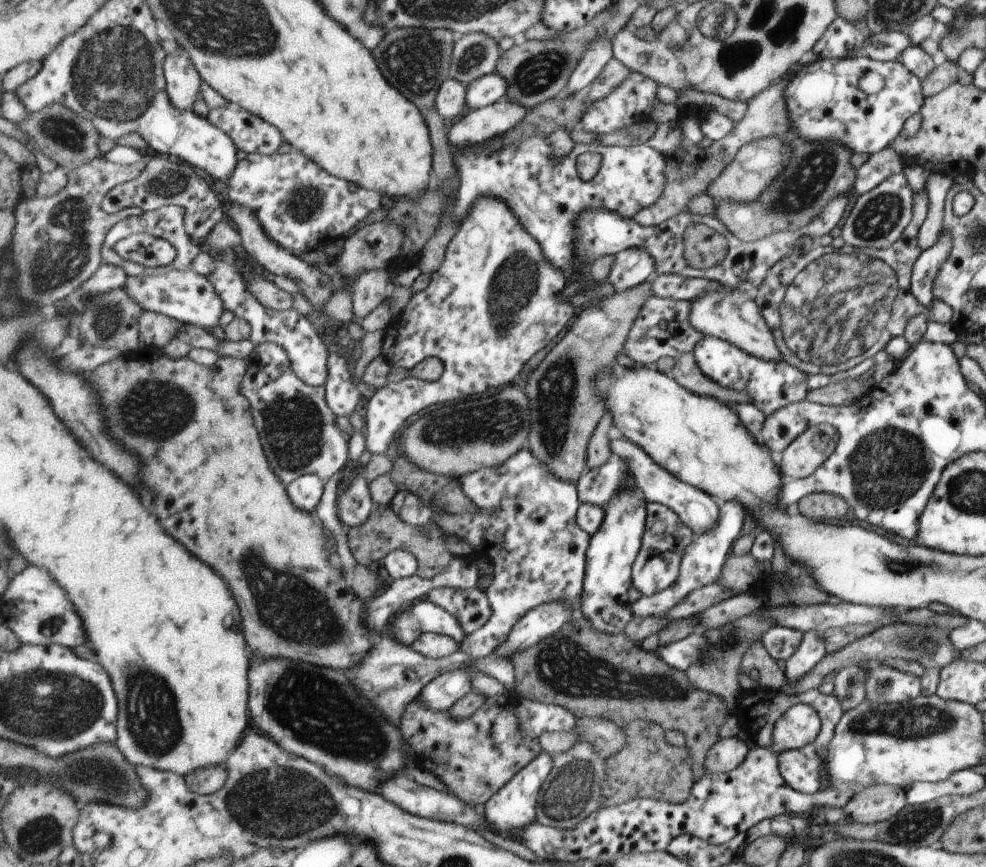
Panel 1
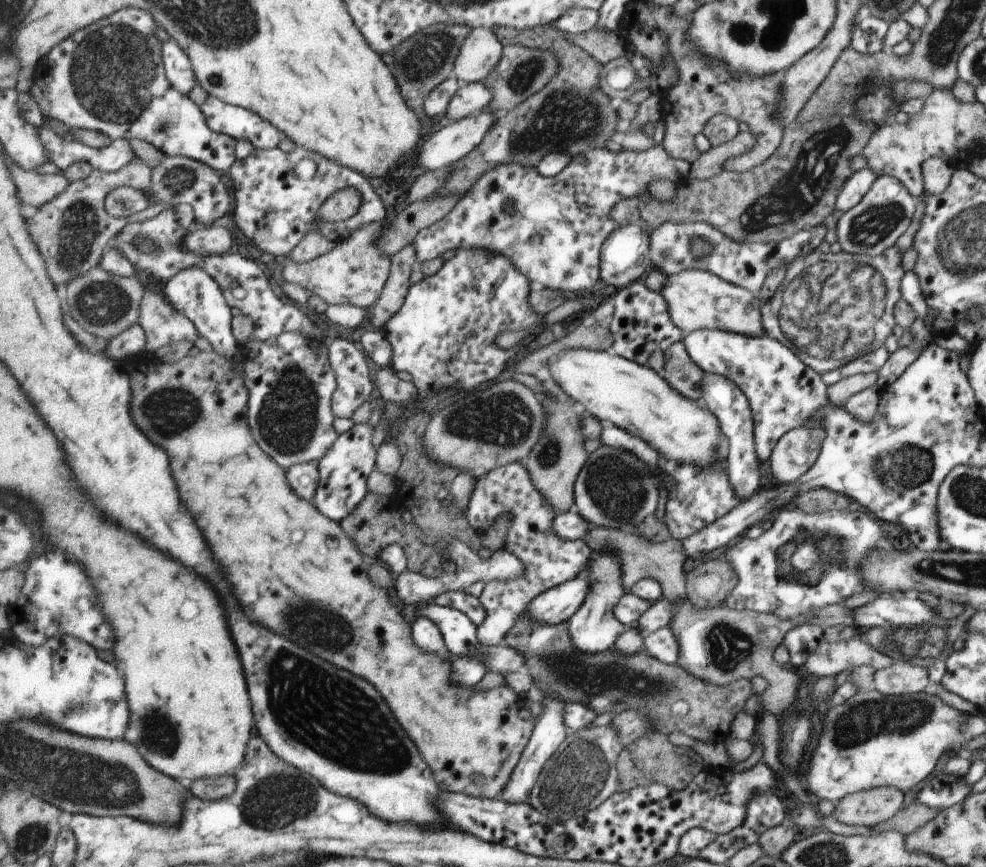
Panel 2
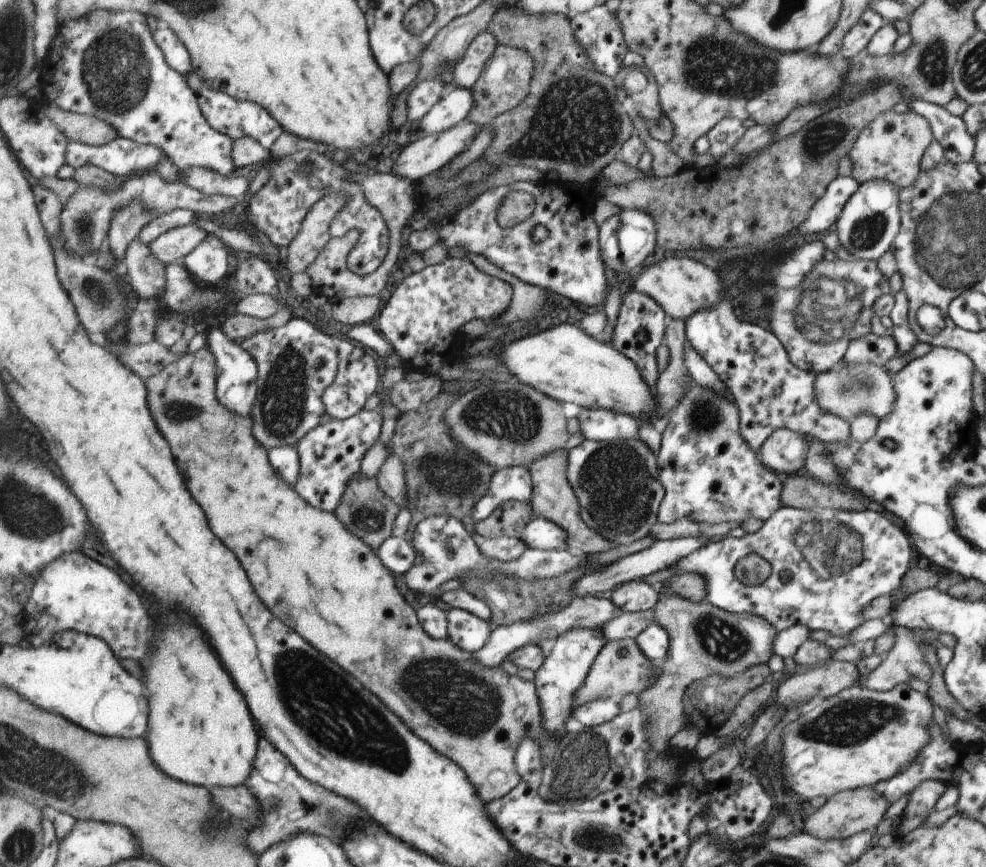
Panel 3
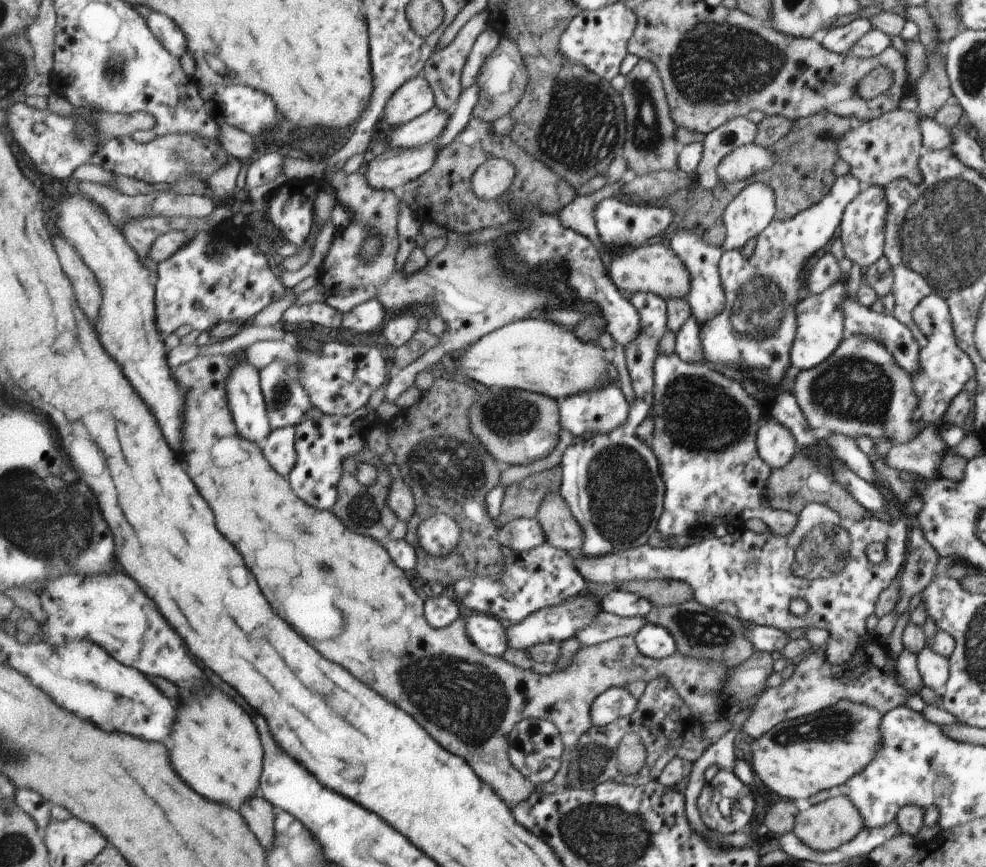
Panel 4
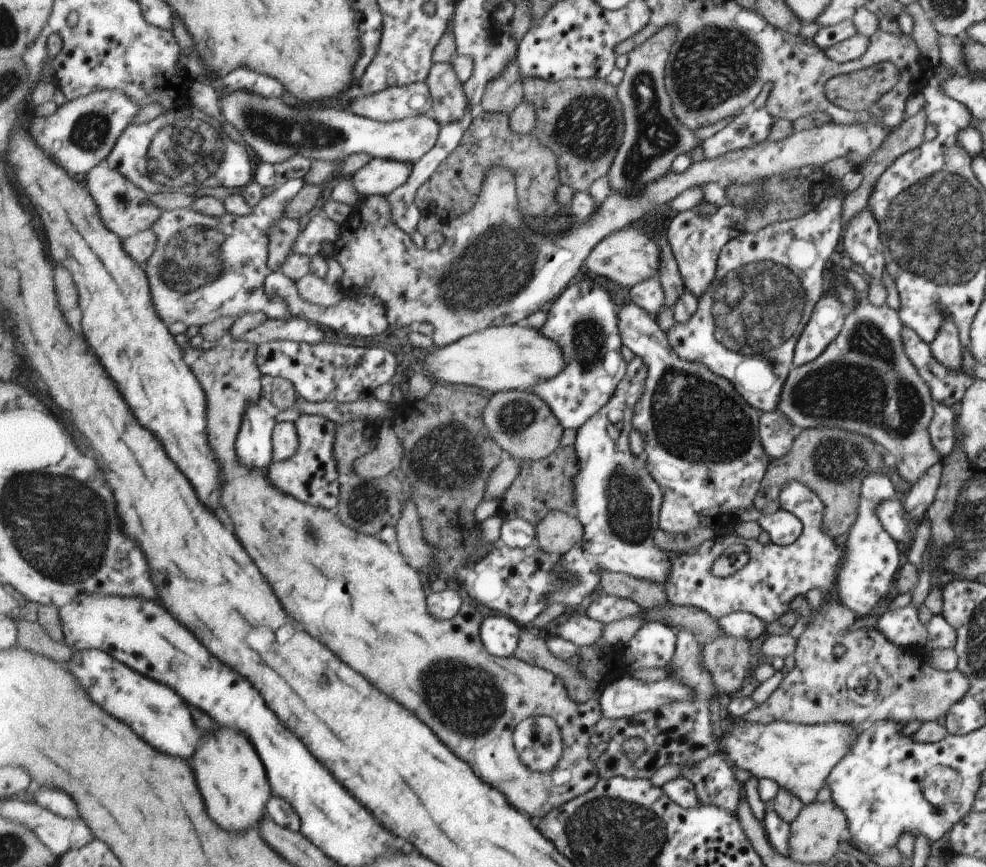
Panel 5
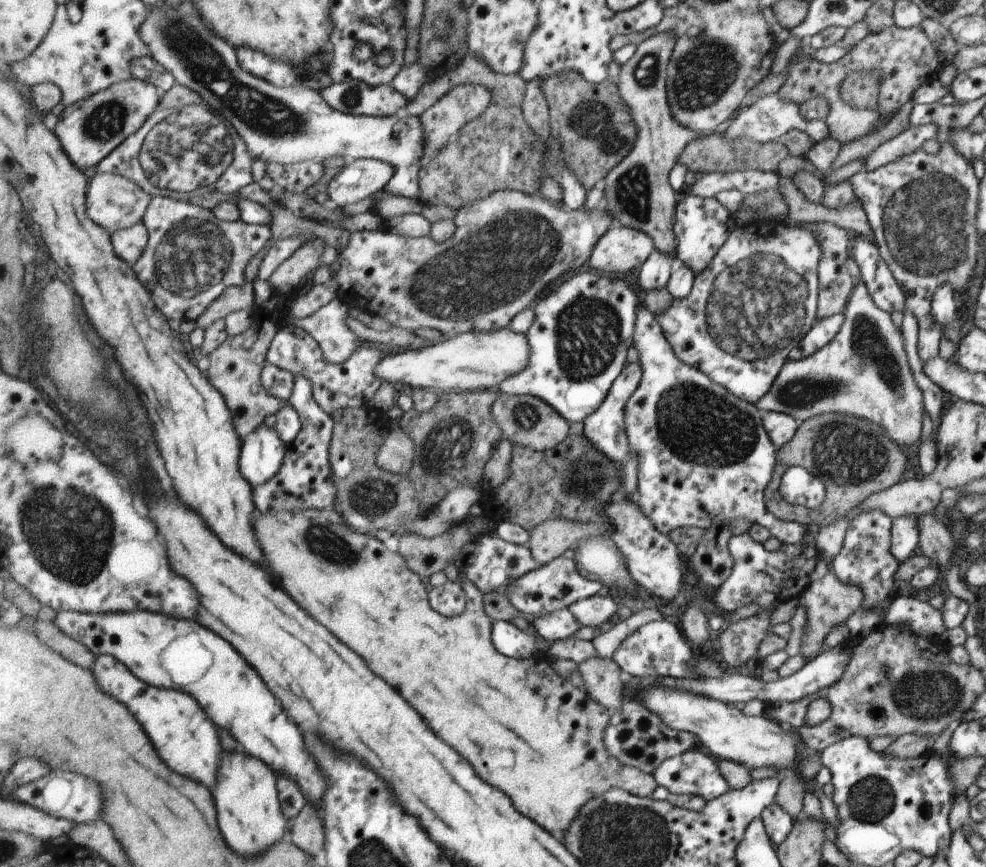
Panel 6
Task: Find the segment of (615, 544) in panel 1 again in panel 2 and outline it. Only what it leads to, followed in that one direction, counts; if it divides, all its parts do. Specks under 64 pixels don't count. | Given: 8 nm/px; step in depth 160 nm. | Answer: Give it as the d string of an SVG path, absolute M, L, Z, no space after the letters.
M601 551L594 553L593 559L588 566L588 582L590 589L587 598L576 612L576 615L569 620L570 633L579 652L600 653L613 649L619 637L628 629L616 615L616 606L627 594L624 585L624 570L622 560L613 553Z

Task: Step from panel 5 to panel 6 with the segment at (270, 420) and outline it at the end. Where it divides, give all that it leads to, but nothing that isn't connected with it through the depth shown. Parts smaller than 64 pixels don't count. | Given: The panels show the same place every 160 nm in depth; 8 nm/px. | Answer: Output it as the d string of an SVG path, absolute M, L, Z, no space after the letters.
M258 426L243 440L240 450L243 476L253 486L269 482L281 470L288 447L276 428Z

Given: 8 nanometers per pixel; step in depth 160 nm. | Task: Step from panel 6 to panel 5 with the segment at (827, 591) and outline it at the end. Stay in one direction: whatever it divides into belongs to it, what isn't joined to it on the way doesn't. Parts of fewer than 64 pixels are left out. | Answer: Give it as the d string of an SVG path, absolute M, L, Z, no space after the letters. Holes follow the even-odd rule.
M827 598L819 606L820 610L816 614L809 624L808 628L797 638L796 647L794 653L792 654L794 658L794 666L789 673L783 674L783 678L780 680L778 687L771 692L768 698L760 705L753 707L750 711L743 714L739 718L732 718L732 721L739 720L743 723L751 724L762 724L766 725L773 721L785 721L788 723L797 723L797 724L806 724L814 725L815 723L826 723L827 721L839 721L841 723L851 723L856 730L868 727L871 723L876 723L878 720L888 720L893 721L894 723L901 723L902 726L905 726L908 722L912 720L921 720L925 721L935 721L938 716L945 716L947 710L951 708L953 703L961 700L968 690L968 679L964 673L959 672L956 668L952 671L938 671L933 667L929 668L925 662L913 666L913 654L901 650L901 647L887 642L887 639L884 636L879 634L879 631L875 628L850 628L855 620L855 615L849 608L845 608L840 602L835 598ZM839 645L844 653L840 657L835 657L832 653L834 651L834 646Z

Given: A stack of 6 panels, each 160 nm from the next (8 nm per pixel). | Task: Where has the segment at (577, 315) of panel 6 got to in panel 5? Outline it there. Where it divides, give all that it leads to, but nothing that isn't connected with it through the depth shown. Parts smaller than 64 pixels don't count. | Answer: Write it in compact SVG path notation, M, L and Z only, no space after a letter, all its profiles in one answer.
M585 280L572 282L554 301L549 312L541 332L561 345L568 366L560 375L538 384L530 392L549 404L564 428L579 431L613 398L628 374L628 363L621 356L624 340L619 327L619 306L611 300L607 290Z

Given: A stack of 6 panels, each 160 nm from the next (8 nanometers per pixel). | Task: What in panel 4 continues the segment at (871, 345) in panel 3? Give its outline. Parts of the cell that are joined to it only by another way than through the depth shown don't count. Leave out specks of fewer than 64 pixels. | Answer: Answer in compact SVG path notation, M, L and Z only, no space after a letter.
M847 296L842 302L842 313L844 314L842 328L845 335L859 335L860 337L874 340L883 348L888 349L892 354L893 360L896 361L896 364L904 369L906 373L919 374L919 348L915 344L909 329L904 324L901 324L892 314L885 314L885 312L876 313L871 308L864 307L859 302L851 302Z

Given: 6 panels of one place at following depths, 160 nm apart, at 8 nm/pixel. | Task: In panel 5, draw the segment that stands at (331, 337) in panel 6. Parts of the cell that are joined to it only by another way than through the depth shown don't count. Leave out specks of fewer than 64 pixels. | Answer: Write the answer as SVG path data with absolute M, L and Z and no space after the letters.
M299 317L289 320L269 318L261 326L247 331L243 336L235 340L247 341L256 345L270 343L275 340L305 341L317 344L323 340L324 330L319 324L315 324L307 319L300 319Z

